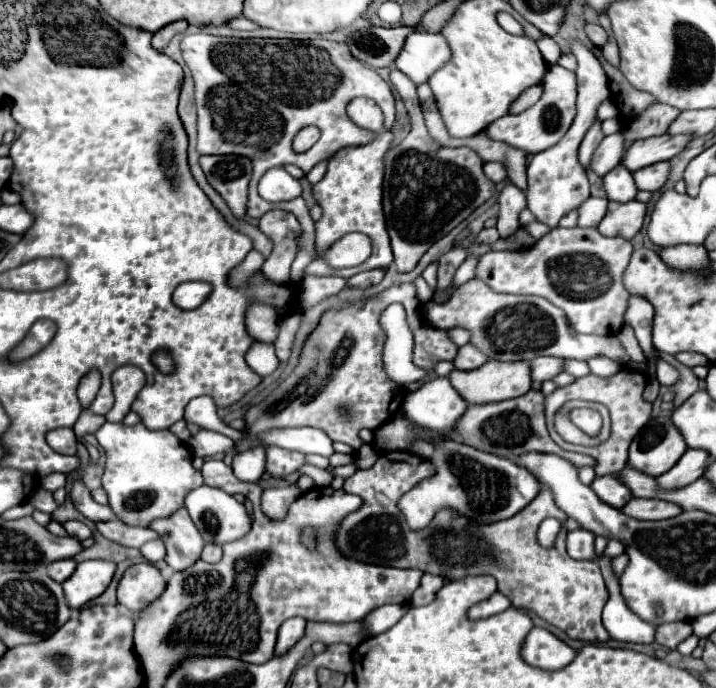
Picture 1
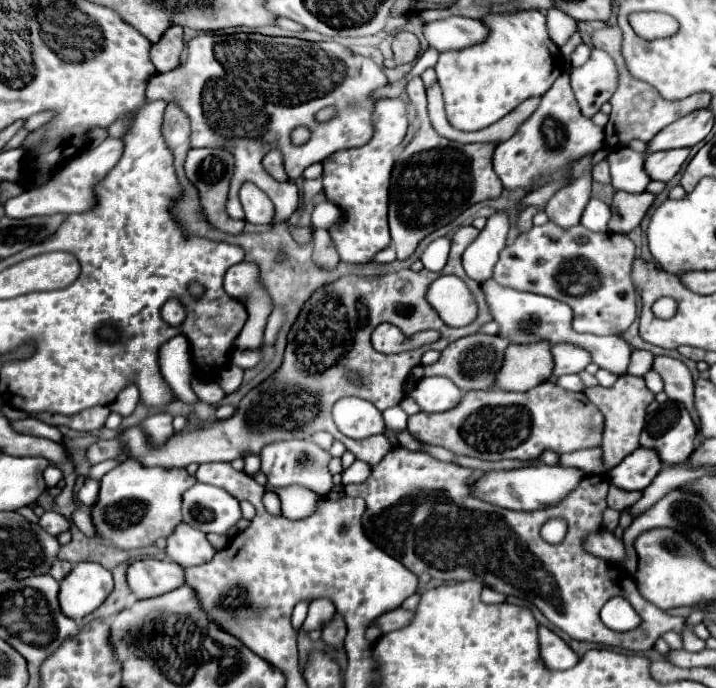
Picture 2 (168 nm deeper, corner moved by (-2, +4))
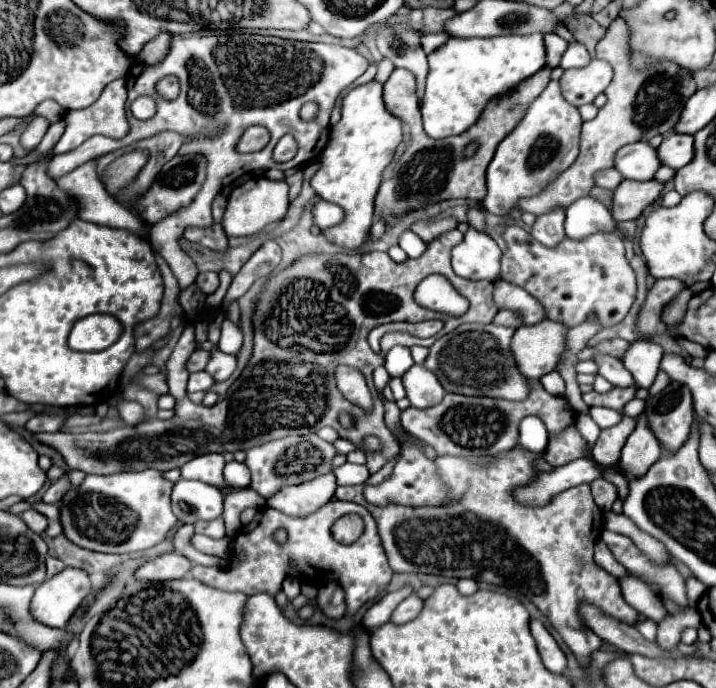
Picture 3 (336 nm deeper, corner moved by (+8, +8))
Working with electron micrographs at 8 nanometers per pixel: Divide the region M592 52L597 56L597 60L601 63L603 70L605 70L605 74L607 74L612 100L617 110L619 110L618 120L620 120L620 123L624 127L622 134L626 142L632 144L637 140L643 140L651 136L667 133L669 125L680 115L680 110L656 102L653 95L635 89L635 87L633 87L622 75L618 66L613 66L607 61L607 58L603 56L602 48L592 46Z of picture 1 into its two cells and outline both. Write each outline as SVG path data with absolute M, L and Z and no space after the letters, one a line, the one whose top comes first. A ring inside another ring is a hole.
M592 46L592 52L607 74L612 100L619 110L618 120L625 128L630 122L642 116L642 112L645 112L649 106L656 104L656 99L653 95L635 89L622 75L618 66L613 66L607 61L603 56L602 48Z
M656 102L649 106L642 116L630 122L622 134L627 143L634 143L651 136L662 135L668 132L669 125L680 115L678 108Z

